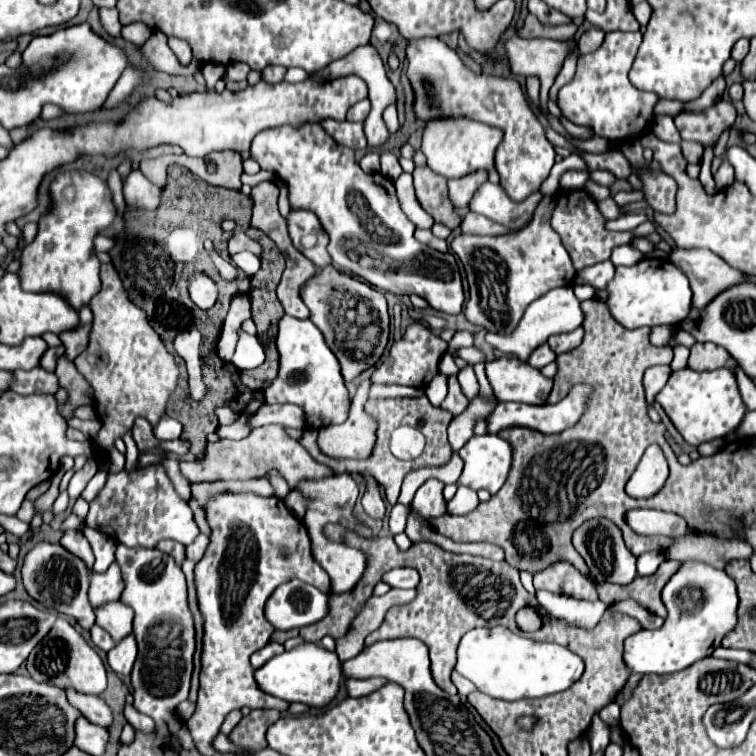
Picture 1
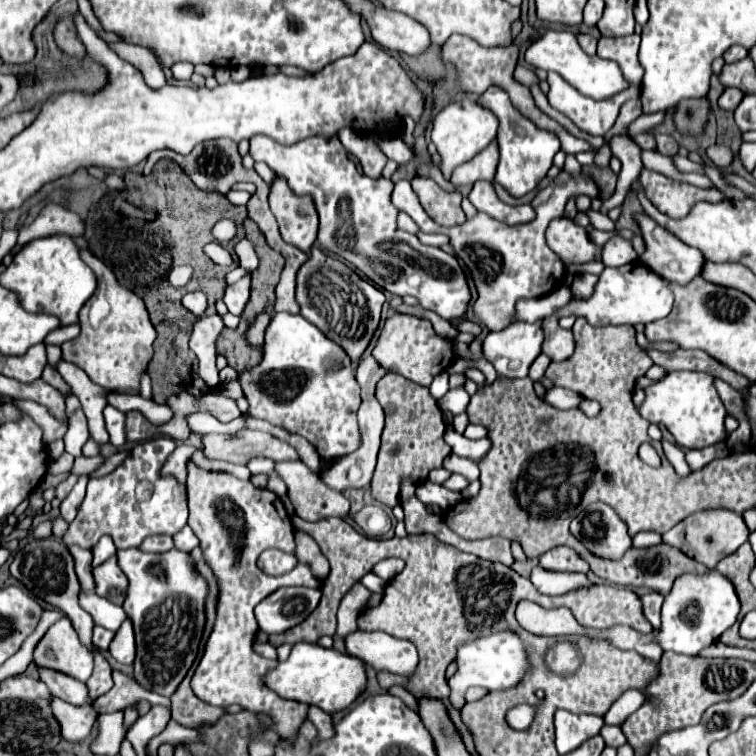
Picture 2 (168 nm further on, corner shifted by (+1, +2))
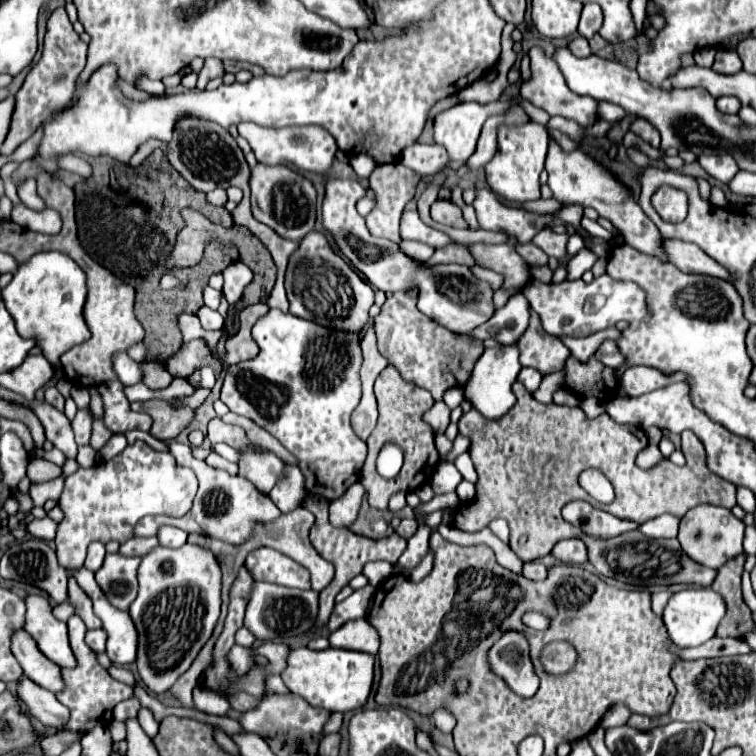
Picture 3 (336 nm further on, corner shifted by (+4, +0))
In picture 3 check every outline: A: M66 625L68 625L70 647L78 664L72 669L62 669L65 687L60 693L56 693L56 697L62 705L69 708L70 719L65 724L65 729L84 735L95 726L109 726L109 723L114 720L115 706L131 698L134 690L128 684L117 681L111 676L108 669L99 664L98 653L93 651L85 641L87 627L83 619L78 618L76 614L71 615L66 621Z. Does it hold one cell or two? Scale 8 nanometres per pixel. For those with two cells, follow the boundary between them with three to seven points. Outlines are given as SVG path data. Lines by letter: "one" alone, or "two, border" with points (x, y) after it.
A: one

